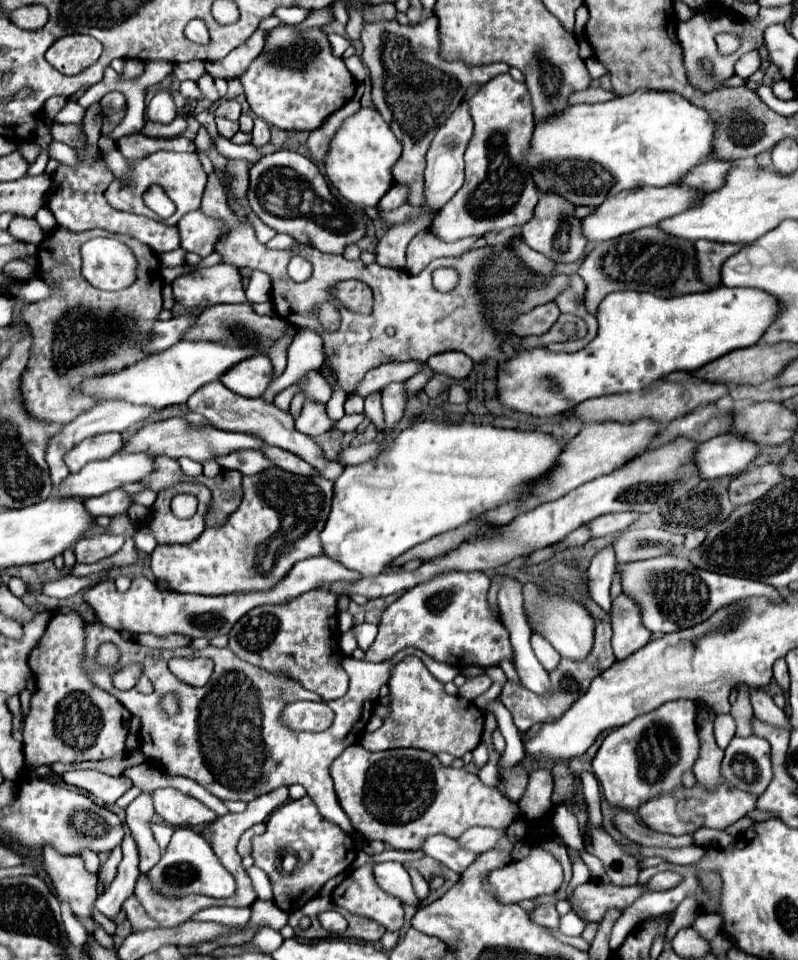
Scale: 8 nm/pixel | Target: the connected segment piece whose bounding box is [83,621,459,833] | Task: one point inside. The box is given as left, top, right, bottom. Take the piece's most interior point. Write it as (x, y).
(225, 736)

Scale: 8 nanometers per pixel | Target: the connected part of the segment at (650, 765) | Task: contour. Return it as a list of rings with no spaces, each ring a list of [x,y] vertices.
[[[677,699],[613,729],[603,739],[593,759],[593,773],[611,805],[635,811],[641,803],[661,793],[671,793],[677,785],[681,785],[681,773],[693,767],[697,753],[695,703],[691,699]]]

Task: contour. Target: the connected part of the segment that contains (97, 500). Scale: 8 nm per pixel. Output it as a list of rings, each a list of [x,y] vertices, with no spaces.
[[[115,489],[111,493],[105,493],[101,497],[93,497],[93,499],[85,499],[85,509],[91,515],[119,515],[119,513],[127,513],[131,501],[129,495],[121,489]]]

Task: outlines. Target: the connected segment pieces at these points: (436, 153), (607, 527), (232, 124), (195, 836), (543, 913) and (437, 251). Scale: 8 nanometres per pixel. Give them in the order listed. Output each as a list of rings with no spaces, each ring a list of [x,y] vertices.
[[[463,101],[451,117],[445,121],[445,125],[437,131],[429,151],[427,151],[427,169],[425,169],[425,199],[427,207],[431,211],[439,211],[445,201],[449,201],[463,185],[463,151],[471,139],[473,133],[473,119],[469,113],[467,103]]]
[[[609,513],[609,515],[601,515],[589,521],[587,527],[589,527],[591,537],[605,537],[609,533],[627,529],[635,519],[637,519],[637,513]]]
[[[215,119],[217,121],[217,129],[221,137],[231,139],[237,131],[239,131],[239,123],[237,121],[229,121],[229,119]]]
[[[189,827],[175,829],[171,843],[167,845],[161,861],[147,875],[153,881],[155,889],[169,897],[199,893],[199,895],[207,895],[207,897],[225,899],[235,893],[233,876],[223,867],[221,861],[217,861],[217,855],[213,853],[211,845],[195,829],[189,829]]]
[[[543,905],[532,911],[532,920],[550,929],[557,929],[559,926],[560,915],[554,905]]]
[[[420,231],[407,246],[405,271],[411,275],[417,275],[437,257],[461,255],[463,251],[467,251],[467,247],[463,247],[467,245],[467,241],[469,239],[465,237],[465,239],[447,243],[438,239],[430,231]]]

